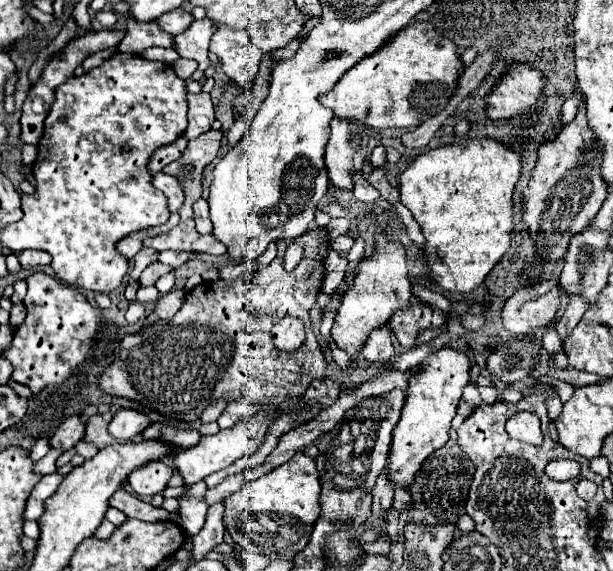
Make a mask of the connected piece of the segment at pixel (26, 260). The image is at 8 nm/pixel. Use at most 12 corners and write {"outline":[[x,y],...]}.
{"outline":[[23,250],[23,268],[51,264],[51,256],[41,250]]}

